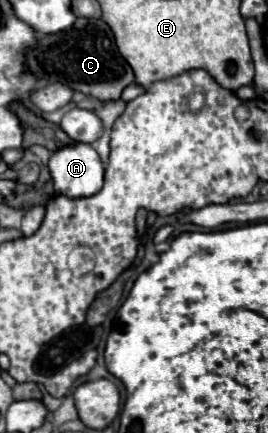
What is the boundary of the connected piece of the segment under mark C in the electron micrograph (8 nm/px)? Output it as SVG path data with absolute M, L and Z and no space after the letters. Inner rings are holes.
M78 19L68 31L78 33L56 33L56 35L36 35L36 45L26 51L26 71L32 71L40 81L56 81L66 87L92 95L98 101L118 101L126 85L134 81L132 69L118 55L114 45L114 35L102 19Z

